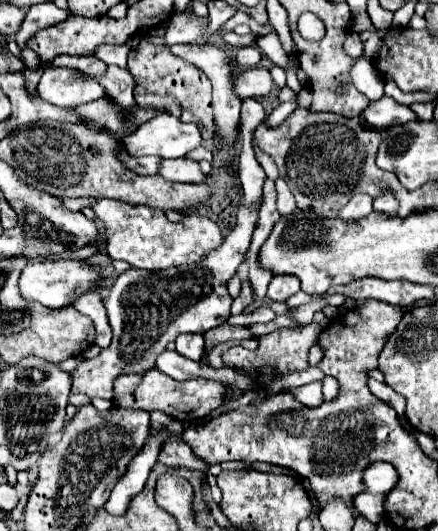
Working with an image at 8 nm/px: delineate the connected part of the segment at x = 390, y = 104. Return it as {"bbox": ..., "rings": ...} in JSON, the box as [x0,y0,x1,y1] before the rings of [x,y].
{"bbox":[362,96,416,130],"rings":[[[384,96],[378,102],[370,102],[368,108],[362,112],[362,118],[364,118],[366,126],[376,128],[376,130],[416,120],[414,112],[408,106],[402,106],[402,104],[398,104],[396,100],[388,98],[388,96]]]}

